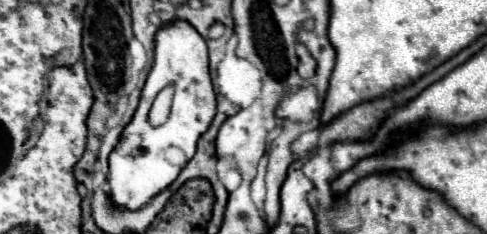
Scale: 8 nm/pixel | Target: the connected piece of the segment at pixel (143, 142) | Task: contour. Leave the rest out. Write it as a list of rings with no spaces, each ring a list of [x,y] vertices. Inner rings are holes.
[[[188,22],[168,24],[156,34],[154,66],[142,90],[140,106],[108,158],[108,194],[112,206],[120,210],[140,210],[154,196],[164,192],[178,178],[186,162],[194,156],[196,142],[208,130],[214,114],[216,96],[208,72],[208,48],[204,38]],[[166,86],[174,86],[172,112],[166,124],[152,128],[148,124],[148,110],[156,94]]]

